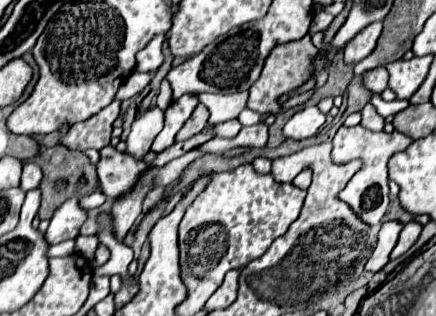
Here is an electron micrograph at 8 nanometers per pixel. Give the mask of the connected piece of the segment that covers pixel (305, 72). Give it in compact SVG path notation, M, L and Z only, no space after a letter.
M311 36L301 38L299 42L287 42L283 46L277 46L265 60L259 80L249 88L249 100L247 108L261 112L261 114L279 114L281 112L281 96L291 94L293 90L301 88L307 80L313 78L313 62L317 56L317 48L311 42Z

